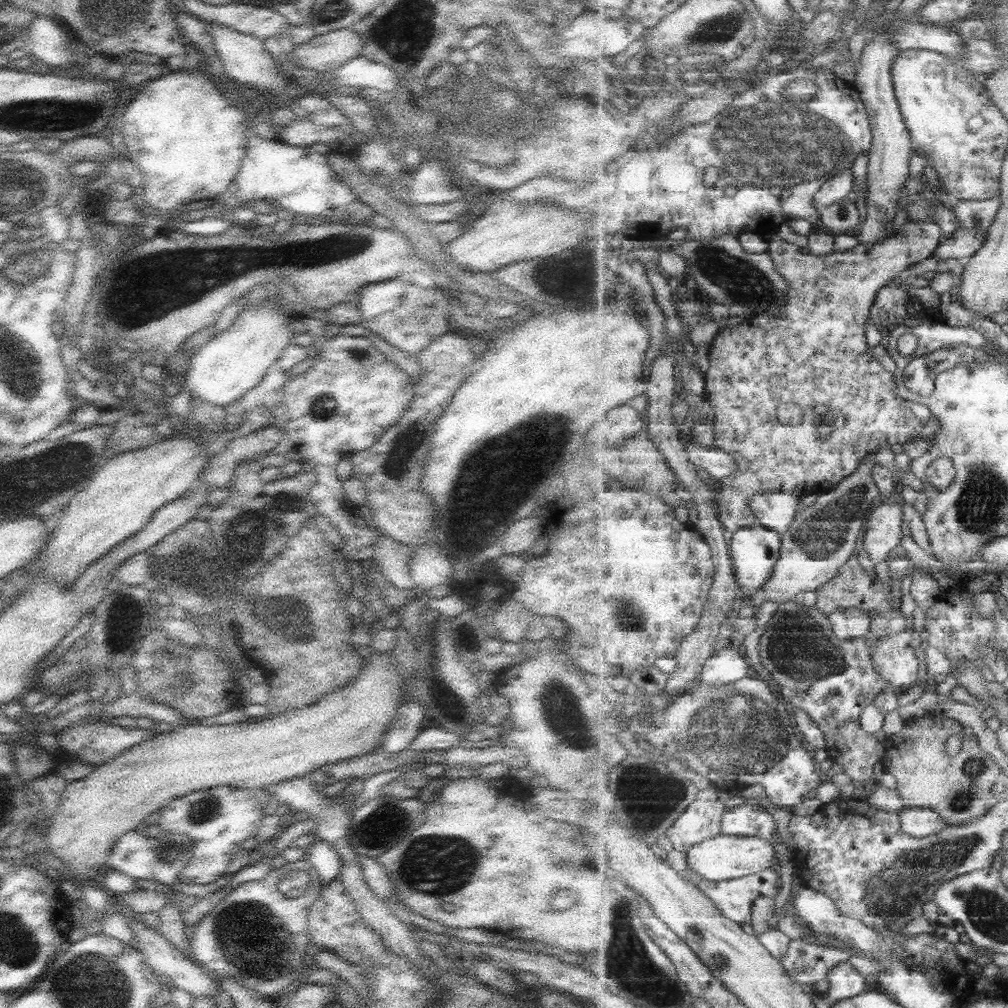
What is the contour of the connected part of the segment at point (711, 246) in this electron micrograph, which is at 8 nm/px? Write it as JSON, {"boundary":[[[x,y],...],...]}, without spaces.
{"boundary":[[[727,233],[716,236],[713,240],[683,240],[677,252],[686,258],[689,276],[697,287],[708,293],[714,303],[725,307],[753,308],[749,317],[755,316],[763,304],[763,312],[770,317],[779,317],[779,311],[787,305],[789,284],[775,268],[775,261],[768,252],[748,253],[741,244],[739,233]]]}

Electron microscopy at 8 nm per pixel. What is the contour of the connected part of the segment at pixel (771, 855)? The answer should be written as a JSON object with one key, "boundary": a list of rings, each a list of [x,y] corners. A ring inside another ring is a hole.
{"boundary":[[[720,835],[696,844],[686,852],[686,858],[688,867],[710,881],[733,880],[777,865],[775,848],[769,841],[735,835]]]}

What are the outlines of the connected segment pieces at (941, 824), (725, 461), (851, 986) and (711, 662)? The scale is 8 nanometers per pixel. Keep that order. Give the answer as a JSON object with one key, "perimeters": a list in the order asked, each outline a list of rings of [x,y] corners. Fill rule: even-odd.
{"perimeters":[[[[905,807],[900,813],[901,829],[913,837],[929,837],[943,832],[949,825],[933,810]]],[[[693,440],[685,442],[684,447],[691,464],[694,464],[711,481],[729,476],[738,467],[735,454],[727,454],[721,449],[701,445]]],[[[845,961],[833,966],[828,974],[826,995],[828,1002],[835,1005],[865,993],[865,988],[867,988],[867,978],[861,976],[849,961]]],[[[720,646],[705,662],[697,682],[708,685],[733,684],[752,673],[744,647]]]]}

